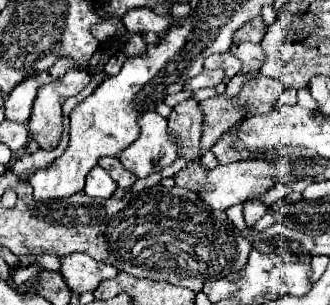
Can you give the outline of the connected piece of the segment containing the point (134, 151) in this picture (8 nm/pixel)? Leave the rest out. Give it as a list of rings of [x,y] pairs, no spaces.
[[[146,112],[138,118],[140,136],[118,158],[122,166],[136,178],[146,178],[164,170],[176,160],[176,144],[170,140],[166,120],[156,112]]]

